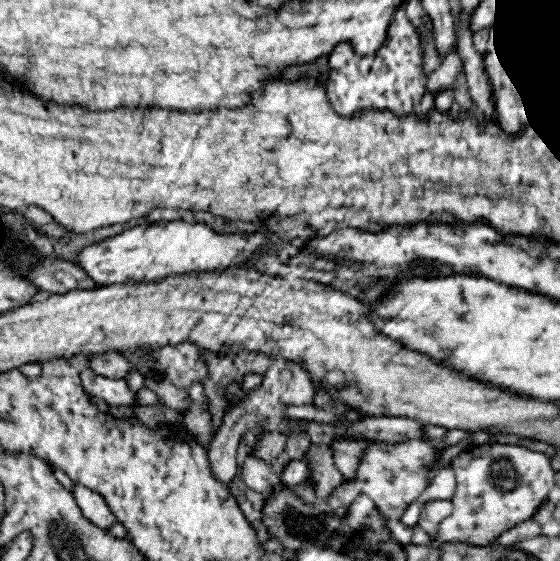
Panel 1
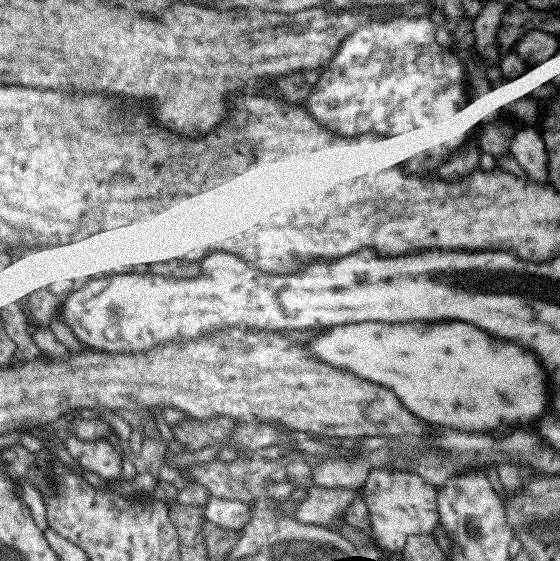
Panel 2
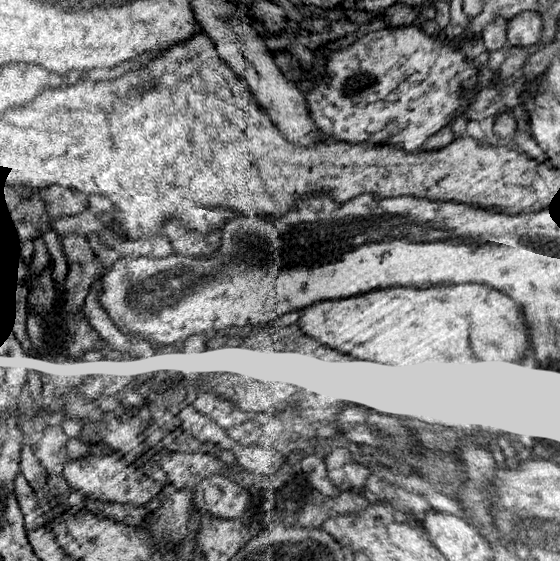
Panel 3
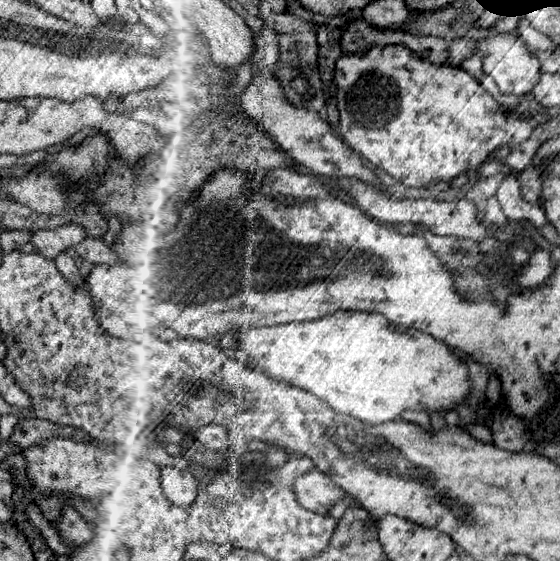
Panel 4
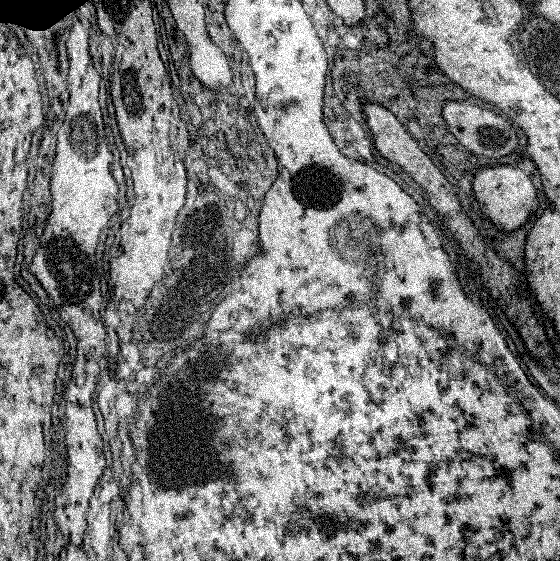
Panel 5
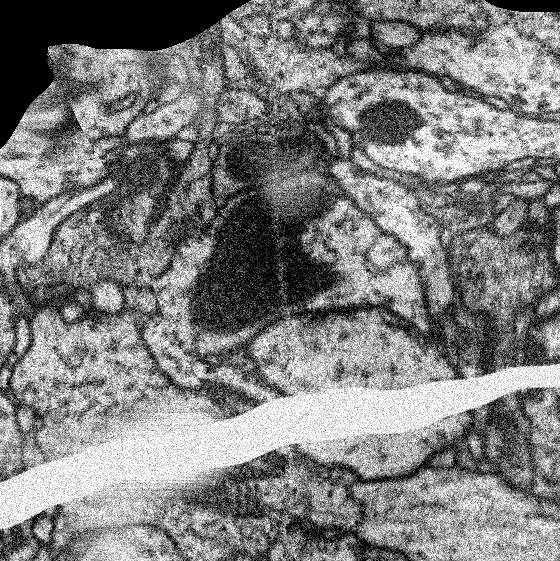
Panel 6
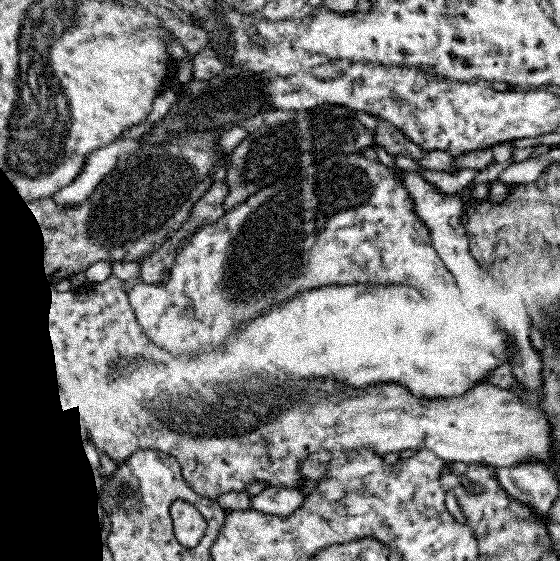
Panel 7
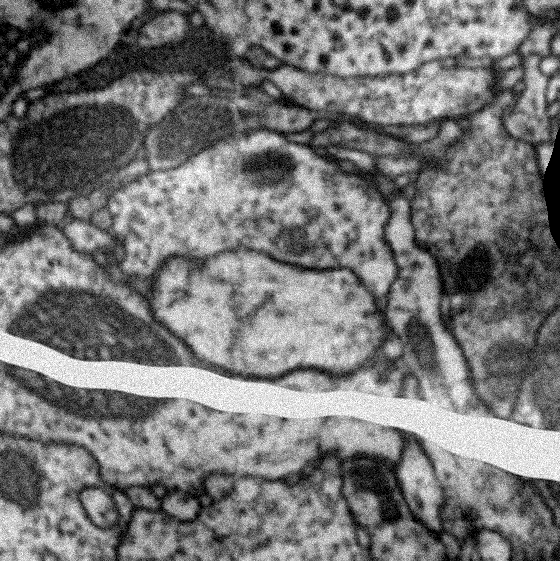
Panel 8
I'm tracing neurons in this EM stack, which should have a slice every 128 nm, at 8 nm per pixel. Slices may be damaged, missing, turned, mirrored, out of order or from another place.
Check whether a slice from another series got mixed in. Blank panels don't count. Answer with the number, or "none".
5

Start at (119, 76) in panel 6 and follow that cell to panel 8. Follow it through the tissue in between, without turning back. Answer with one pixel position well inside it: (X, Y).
(31, 9)

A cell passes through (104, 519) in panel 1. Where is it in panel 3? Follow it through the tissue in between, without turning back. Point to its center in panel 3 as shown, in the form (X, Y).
(45, 545)

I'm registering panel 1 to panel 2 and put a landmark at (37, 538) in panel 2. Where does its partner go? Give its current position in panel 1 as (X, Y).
(58, 482)

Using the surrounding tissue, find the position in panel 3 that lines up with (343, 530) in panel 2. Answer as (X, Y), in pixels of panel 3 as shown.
(328, 517)

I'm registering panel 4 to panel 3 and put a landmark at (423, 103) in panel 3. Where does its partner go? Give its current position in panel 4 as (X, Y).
(436, 137)

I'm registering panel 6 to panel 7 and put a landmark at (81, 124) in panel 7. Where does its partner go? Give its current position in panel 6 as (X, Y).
(87, 118)

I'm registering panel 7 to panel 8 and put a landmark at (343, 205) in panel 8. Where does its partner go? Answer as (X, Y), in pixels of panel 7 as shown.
(403, 225)

